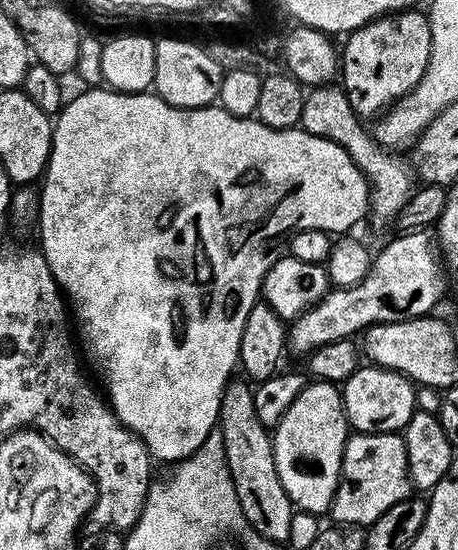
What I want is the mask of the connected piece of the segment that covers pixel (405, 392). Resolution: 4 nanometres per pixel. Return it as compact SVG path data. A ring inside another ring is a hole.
M370 364L360 365L341 386L348 427L361 434L393 434L402 431L415 415L416 391L416 383L396 370Z

